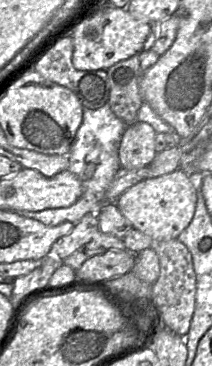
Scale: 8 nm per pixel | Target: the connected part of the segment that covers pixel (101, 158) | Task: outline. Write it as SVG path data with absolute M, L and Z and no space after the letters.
M106 103L104 106L98 109L89 109L84 107L82 123L77 130L75 138L73 139L70 147L68 166L68 170L75 174L82 183L82 195L74 203L66 207L48 208L38 211L23 211L21 214L27 217L35 218L42 223L51 226L59 225L63 222L72 222L73 224L77 224L87 213L97 213L99 218L99 211L107 202L105 201L105 191L118 169L121 168L119 161L119 145L127 127L128 126L126 123L115 115L109 103Z

